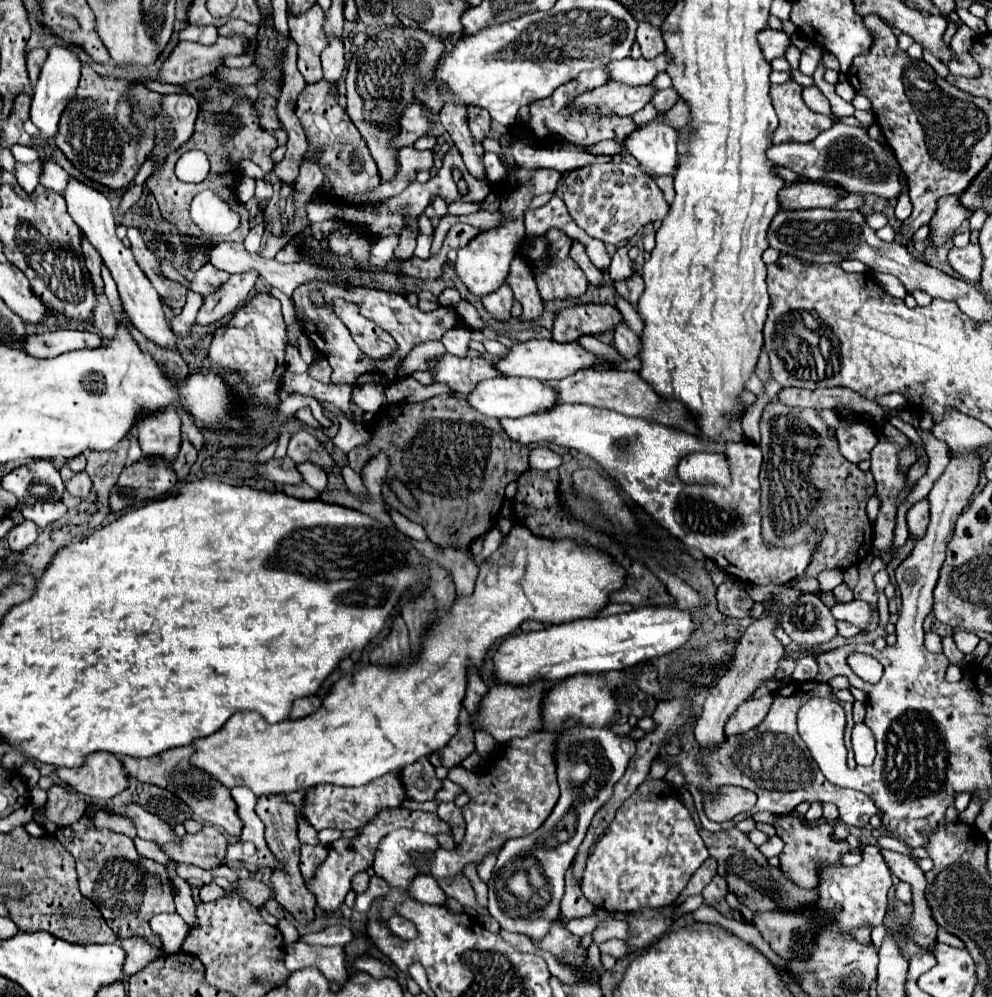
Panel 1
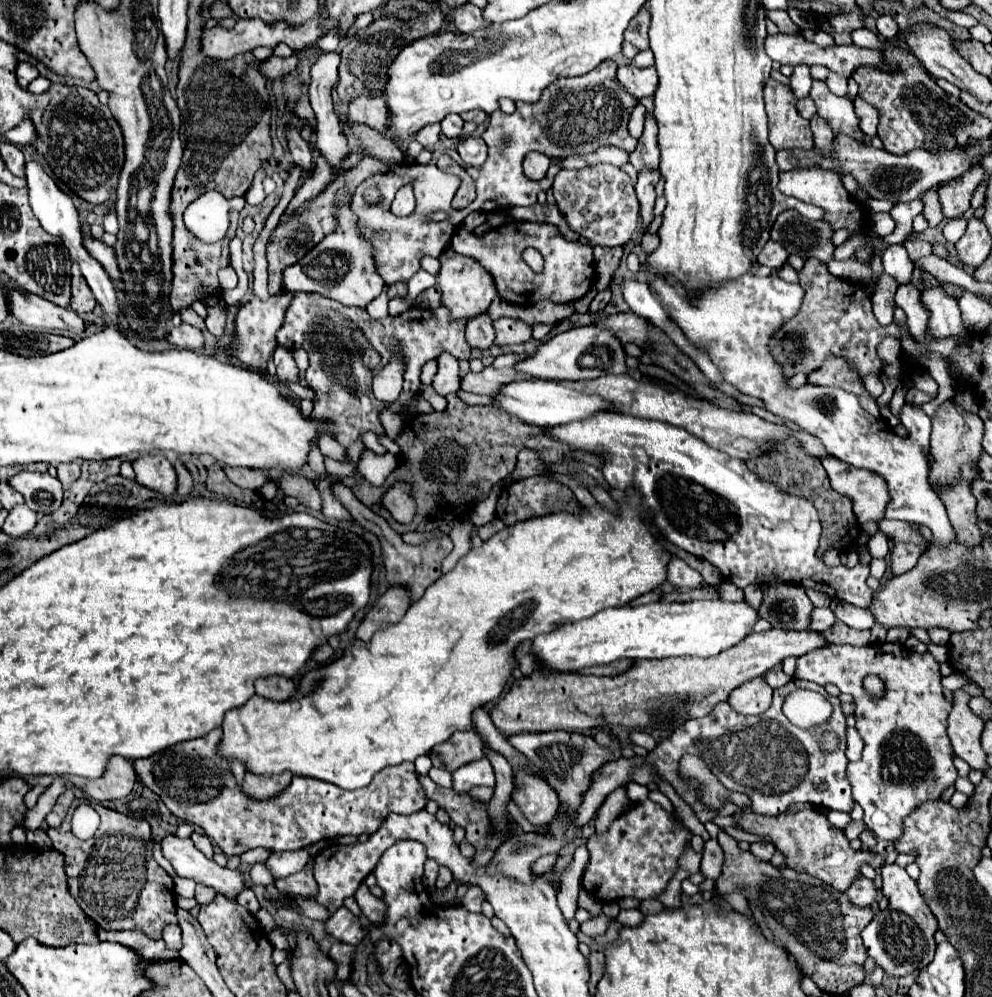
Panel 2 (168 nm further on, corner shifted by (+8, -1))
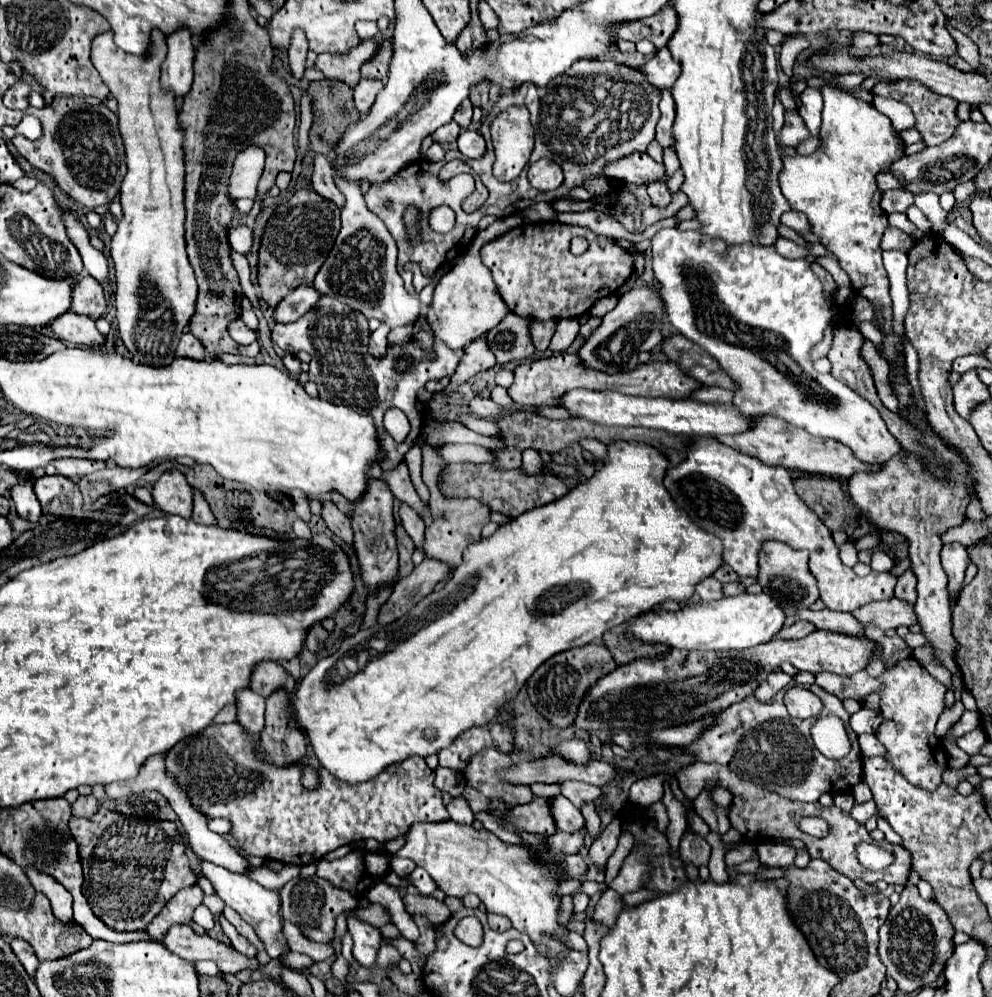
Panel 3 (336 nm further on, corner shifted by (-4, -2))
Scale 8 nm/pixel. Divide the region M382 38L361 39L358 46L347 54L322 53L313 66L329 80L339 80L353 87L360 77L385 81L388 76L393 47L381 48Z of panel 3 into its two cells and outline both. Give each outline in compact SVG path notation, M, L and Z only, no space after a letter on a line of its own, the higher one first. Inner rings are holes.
M374 36L371 39L361 39L358 46L347 54L322 53L318 55L313 67L321 70L329 80L339 80L353 87L359 82L362 65L374 58L381 41L380 36Z
M388 45L387 48L379 47L374 58L371 58L369 62L362 65L361 77L378 79L384 82L388 76L390 61L392 61L392 54L392 46Z

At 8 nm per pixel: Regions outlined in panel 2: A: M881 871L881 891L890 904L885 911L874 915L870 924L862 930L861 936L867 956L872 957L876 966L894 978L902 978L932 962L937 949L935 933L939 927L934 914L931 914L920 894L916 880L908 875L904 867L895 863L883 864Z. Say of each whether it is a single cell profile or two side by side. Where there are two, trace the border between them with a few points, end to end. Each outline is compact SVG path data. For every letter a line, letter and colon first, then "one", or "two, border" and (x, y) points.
A: one

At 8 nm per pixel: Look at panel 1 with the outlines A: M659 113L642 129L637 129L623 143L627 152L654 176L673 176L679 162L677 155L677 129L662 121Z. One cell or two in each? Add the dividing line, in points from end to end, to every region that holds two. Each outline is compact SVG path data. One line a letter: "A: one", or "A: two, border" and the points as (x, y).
A: one

